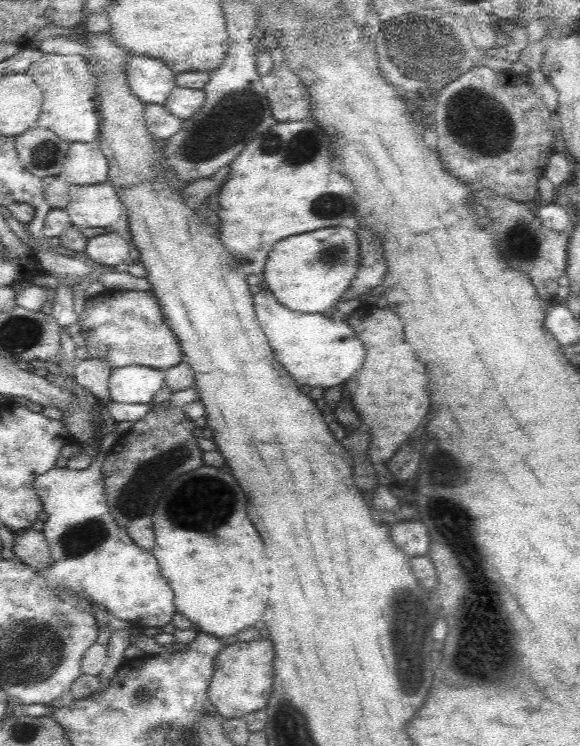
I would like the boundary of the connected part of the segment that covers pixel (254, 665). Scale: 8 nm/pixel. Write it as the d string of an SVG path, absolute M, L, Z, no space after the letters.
M265 634L253 641L224 646L218 652L207 690L211 708L217 715L242 719L251 712L265 708L272 690L274 653L273 642Z

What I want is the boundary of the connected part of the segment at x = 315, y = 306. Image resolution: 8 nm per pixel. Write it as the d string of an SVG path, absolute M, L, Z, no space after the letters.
M331 226L306 234L304 232L296 234L292 238L278 242L269 252L263 272L267 288L274 293L278 302L296 312L318 314L318 312L326 312L330 306L334 306L336 302L343 299L342 294L350 289L352 278L356 276L356 272L360 268L360 244L356 240L354 230L348 227Z

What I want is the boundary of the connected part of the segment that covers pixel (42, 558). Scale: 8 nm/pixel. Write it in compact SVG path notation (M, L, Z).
M32 528L13 533L12 546L15 557L36 571L41 571L51 561L50 549L42 531Z

